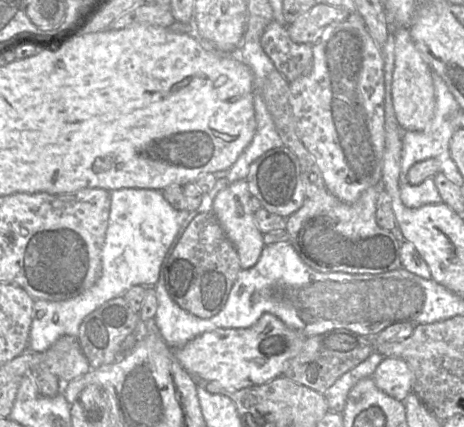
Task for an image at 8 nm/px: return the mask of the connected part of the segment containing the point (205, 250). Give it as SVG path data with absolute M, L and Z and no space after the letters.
M208 211L193 217L172 251L169 249L159 280L170 298L182 309L199 318L208 319L225 306L241 269L234 244L216 214Z

